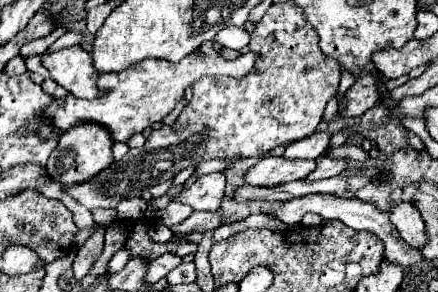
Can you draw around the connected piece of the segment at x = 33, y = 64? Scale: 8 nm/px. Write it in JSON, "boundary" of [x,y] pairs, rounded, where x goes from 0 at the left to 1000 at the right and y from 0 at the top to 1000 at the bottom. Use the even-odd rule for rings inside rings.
{"boundary":[[[78,188],[78,195],[64,195],[64,202],[59,202],[59,229],[64,229],[64,243],[96,257],[100,271],[110,271],[110,264],[114,264],[110,236],[96,223],[96,188]]]}

